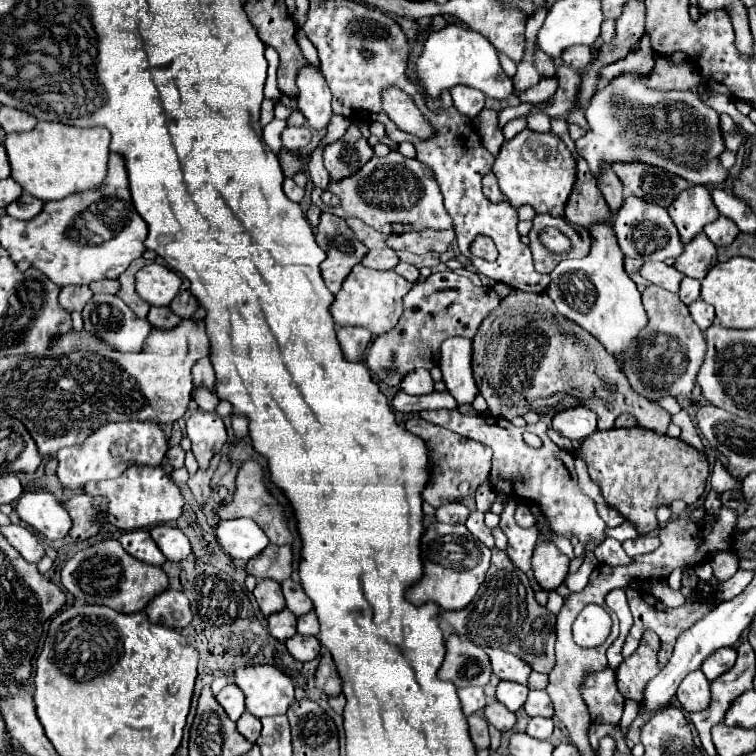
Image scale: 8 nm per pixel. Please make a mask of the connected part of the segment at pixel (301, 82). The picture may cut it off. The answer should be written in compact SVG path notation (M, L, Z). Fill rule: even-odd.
M309 63L297 73L297 103L313 129L325 129L331 119L331 89L321 67Z

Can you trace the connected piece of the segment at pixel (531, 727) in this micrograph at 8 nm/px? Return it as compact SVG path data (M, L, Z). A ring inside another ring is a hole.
M531 717L529 719L527 735L535 737L535 739L549 739L551 733L553 733L553 719L545 719L545 717Z

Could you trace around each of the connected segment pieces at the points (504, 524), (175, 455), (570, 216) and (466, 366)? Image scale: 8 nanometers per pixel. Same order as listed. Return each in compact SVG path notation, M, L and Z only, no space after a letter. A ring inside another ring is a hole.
M509 499L503 505L501 523L499 523L499 527L503 529L503 533L509 539L505 553L509 555L509 559L513 561L513 565L517 569L521 569L523 573L527 573L531 569L531 555L533 555L533 549L537 545L537 529L535 527L521 529L515 523L513 513L515 513L515 501Z
M173 445L173 447L169 447L169 451L167 451L167 459L169 459L169 463L171 463L175 469L183 467L183 459L185 459L185 451L183 451L183 447L181 447L181 445Z
M577 155L575 159L577 159L577 187L573 187L569 205L565 207L565 219L569 223L575 223L587 229L593 223L613 221L613 213L609 205L603 201L603 195L595 185L595 177L589 171L587 161Z
M449 337L441 345L439 369L447 391L457 403L473 403L477 385L471 371L471 341L465 337Z

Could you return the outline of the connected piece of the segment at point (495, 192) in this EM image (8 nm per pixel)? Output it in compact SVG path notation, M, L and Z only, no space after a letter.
M489 173L485 179L483 179L483 193L489 201L493 203L501 203L505 199L505 195L499 191L499 185L497 185L497 177L493 173Z

